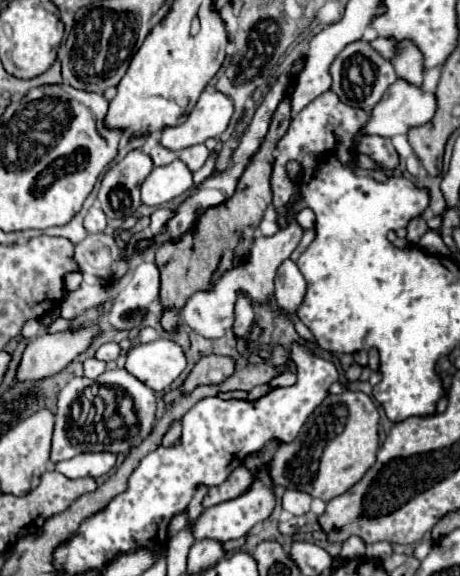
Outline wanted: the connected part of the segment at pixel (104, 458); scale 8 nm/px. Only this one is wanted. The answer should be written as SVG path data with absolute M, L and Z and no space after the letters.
M95 452L95 454L81 454L75 456L73 460L63 460L53 464L53 468L57 472L61 472L63 476L77 480L77 478L99 478L103 474L107 474L111 468L115 466L115 456L111 452Z

